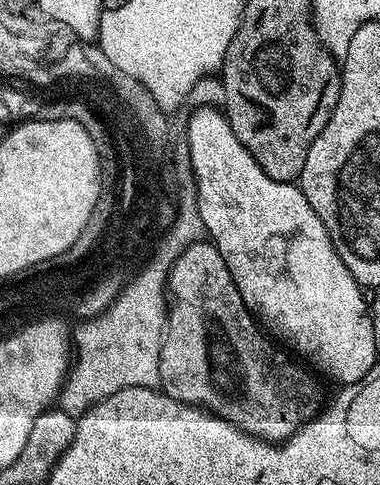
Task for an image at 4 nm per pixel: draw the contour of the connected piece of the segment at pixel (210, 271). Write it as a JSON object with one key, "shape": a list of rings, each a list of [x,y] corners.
{"shape":[[[211,240],[205,246],[192,246],[184,254],[172,281],[173,289],[177,291],[177,303],[168,314],[164,343],[160,346],[159,389],[174,400],[218,415],[264,442],[284,442],[302,424],[300,398],[308,398],[312,394],[309,371],[299,361],[291,362],[279,350],[281,347],[258,325],[234,284],[234,276],[230,276],[226,260],[222,260],[222,252],[218,252]]]}

